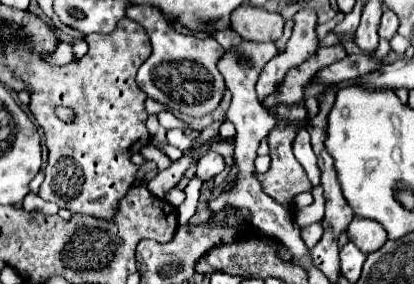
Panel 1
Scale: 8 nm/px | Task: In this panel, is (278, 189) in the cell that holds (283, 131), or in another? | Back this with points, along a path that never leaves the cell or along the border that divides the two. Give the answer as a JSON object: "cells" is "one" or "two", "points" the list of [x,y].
{"cells":"one","points":[[282,185]]}

